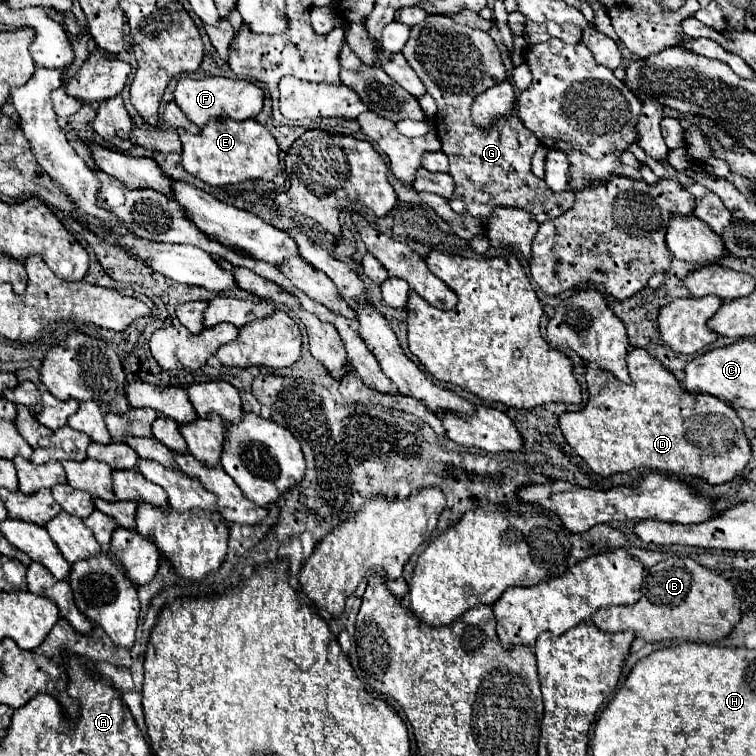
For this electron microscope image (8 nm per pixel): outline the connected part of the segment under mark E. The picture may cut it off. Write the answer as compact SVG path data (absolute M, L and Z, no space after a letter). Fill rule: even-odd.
M209 120L201 134L179 130L179 138L183 144L183 168L209 186L225 186L257 178L277 186L285 184L285 171L279 164L279 146L271 132L257 120Z

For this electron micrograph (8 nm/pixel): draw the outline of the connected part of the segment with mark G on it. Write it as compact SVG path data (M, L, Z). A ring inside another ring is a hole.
M427 16L411 28L403 54L437 102L435 132L449 158L447 174L455 182L455 192L449 202L455 212L467 212L487 220L497 206L517 206L531 212L541 224L543 220L561 216L575 204L575 192L565 190L555 194L543 180L533 176L531 158L540 142L527 132L518 117L501 117L487 130L473 124L471 104L475 96L507 78L499 50L487 32L461 26L449 16Z

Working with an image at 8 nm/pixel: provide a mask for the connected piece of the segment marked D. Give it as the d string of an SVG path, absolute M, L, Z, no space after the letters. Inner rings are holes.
M643 348L627 354L631 384L619 382L597 364L585 364L589 400L579 412L559 416L567 444L599 476L633 468L675 476L699 476L709 484L733 480L751 460L749 440L735 410L709 394L691 394Z

